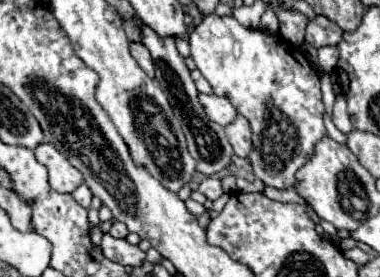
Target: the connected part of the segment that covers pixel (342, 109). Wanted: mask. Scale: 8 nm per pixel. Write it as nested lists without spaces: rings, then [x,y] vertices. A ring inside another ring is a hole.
[[[341,93],[337,95],[335,105],[333,105],[333,123],[343,133],[349,133],[353,129],[351,121],[349,121],[349,113],[347,113],[347,101],[345,101],[345,97]]]

